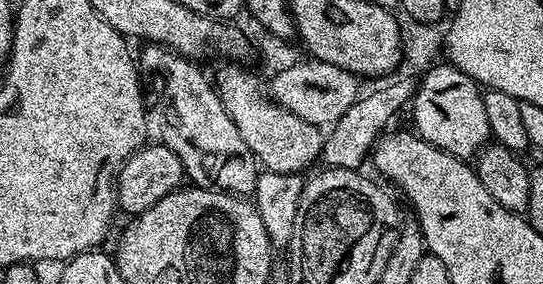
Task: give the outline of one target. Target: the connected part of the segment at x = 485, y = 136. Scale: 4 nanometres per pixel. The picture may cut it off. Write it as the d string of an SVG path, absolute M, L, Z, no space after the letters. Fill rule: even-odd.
M438 63L421 74L414 93L414 125L418 136L440 147L445 153L463 159L473 158L491 140L484 112L483 90L477 81L449 63Z

